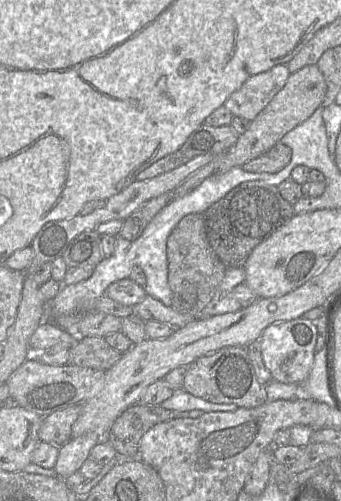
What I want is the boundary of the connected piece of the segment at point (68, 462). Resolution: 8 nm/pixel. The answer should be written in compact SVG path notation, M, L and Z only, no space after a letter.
M88 432L82 436L71 438L59 447L59 454L55 463L56 475L65 480L80 470L89 457L90 450L99 442L99 435Z

